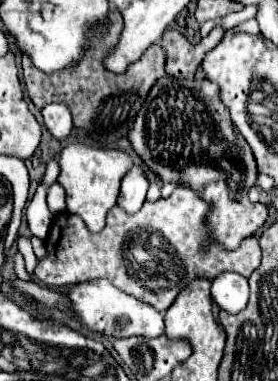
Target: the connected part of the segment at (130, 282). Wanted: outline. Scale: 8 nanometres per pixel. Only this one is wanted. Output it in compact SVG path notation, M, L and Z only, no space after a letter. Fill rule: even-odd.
M177 186L169 198L159 198L157 202L145 202L137 214L123 214L123 210L119 210L119 206L113 206L107 214L107 226L97 234L89 232L85 222L79 216L63 212L57 216L57 220L53 218L53 226L51 226L51 232L47 238L47 258L39 260L35 276L40 284L47 284L49 288L67 287L71 284L93 280L93 278L107 278L119 290L133 294L139 300L151 302L151 306L165 312L175 302L177 294L185 286L189 286L193 280L205 278L211 282L215 276L219 276L221 272L227 272L227 270L249 278L251 272L261 262L261 250L259 250L259 242L255 236L245 238L243 244L231 252L223 250L221 246L215 246L215 244L211 244L207 250L203 250L203 246L209 240L205 226L203 226L205 212L207 212L207 202L203 202L187 186Z

